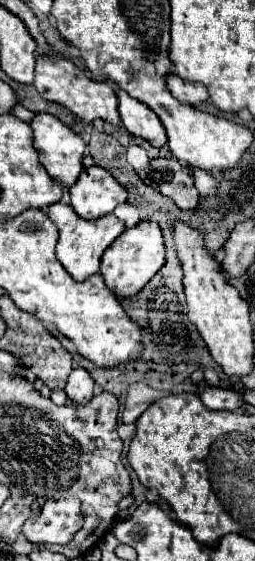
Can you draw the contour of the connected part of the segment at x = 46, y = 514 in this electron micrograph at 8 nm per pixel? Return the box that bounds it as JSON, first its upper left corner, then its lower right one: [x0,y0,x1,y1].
[23,497,81,545]

